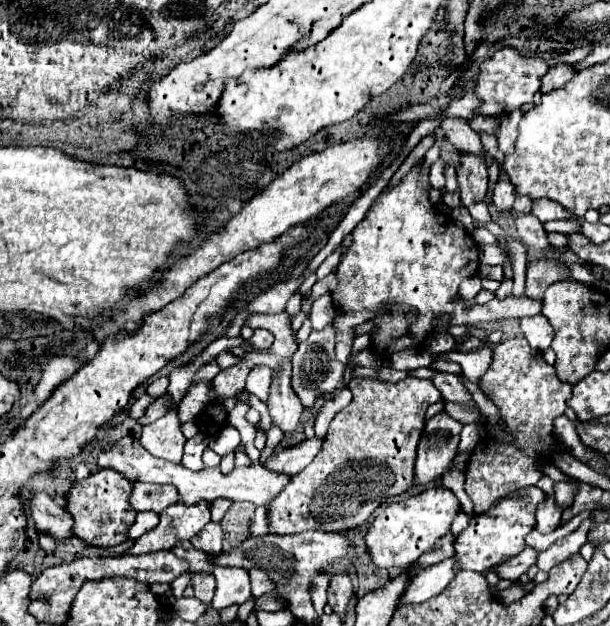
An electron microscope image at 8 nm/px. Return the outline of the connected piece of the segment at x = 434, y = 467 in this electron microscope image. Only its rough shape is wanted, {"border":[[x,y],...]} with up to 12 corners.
{"border":[[447,412],[427,420],[417,450],[415,484],[447,472],[463,424]]}

